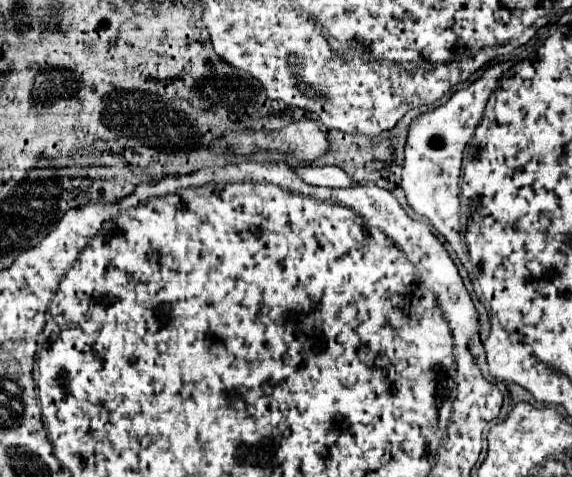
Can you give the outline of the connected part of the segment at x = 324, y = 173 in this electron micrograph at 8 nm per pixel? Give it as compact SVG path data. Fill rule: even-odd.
M300 165L296 167L296 173L300 173L300 179L308 185L316 187L354 187L356 183L340 169L340 167L314 167L314 165Z

